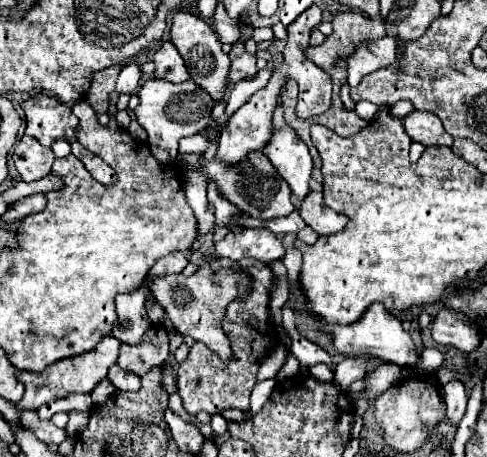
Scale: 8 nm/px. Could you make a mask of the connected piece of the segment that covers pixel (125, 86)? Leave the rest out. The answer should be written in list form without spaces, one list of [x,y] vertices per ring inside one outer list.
[[[125,64],[119,78],[117,78],[117,92],[125,92],[125,94],[133,94],[139,86],[139,78],[141,78],[141,72],[139,72],[139,66],[137,64]]]

